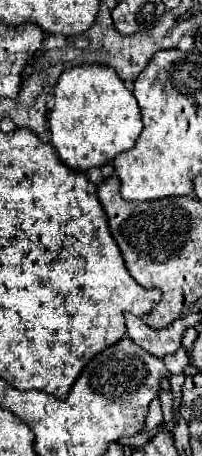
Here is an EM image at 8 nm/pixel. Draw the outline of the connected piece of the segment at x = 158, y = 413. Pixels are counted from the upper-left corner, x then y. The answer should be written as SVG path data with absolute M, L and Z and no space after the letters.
M156 398L149 405L149 412L146 418L146 430L152 430L158 424L162 424L162 408L160 408L160 400Z

